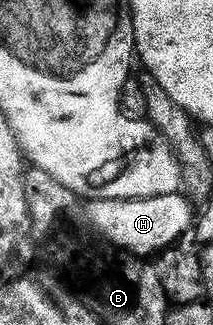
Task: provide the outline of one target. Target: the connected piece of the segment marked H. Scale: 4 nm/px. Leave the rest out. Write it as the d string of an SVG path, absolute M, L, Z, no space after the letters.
M176 191L152 197L134 197L133 199L88 200L85 208L87 217L100 235L113 243L118 249L140 255L158 255L164 249L172 248L186 233L193 229L192 202L182 192Z

